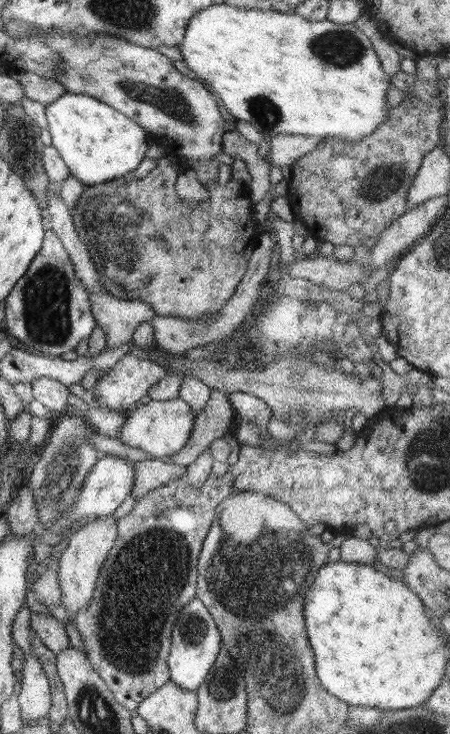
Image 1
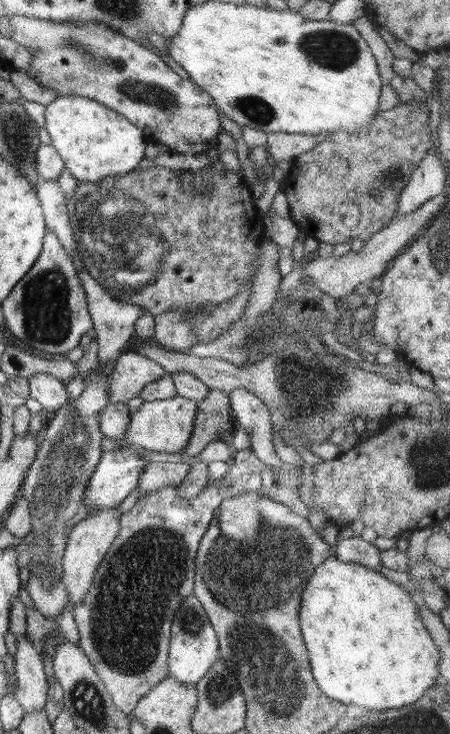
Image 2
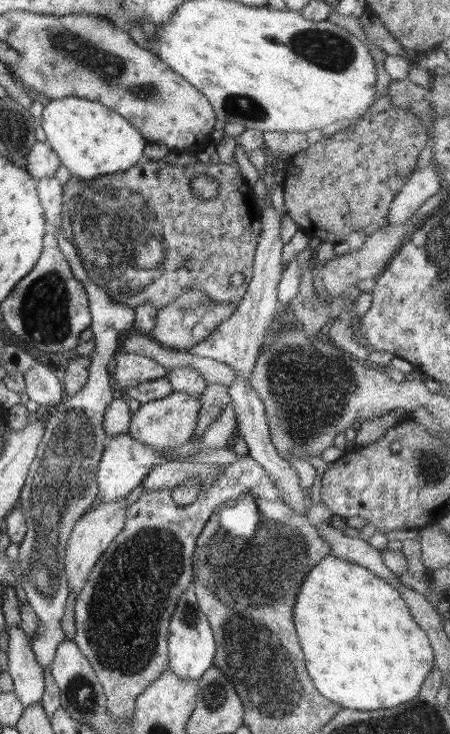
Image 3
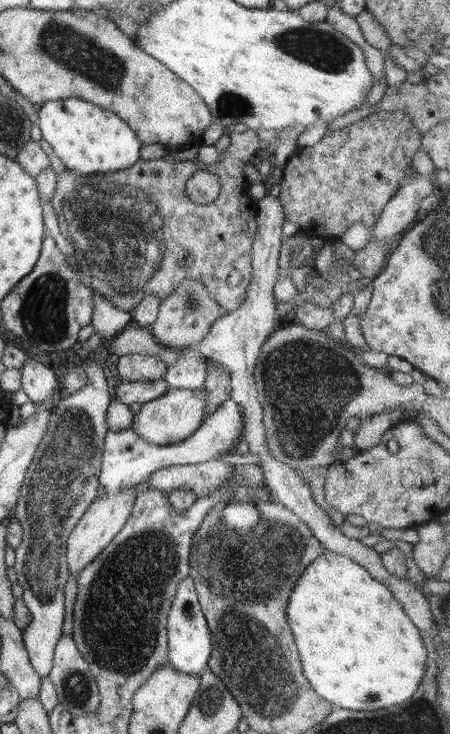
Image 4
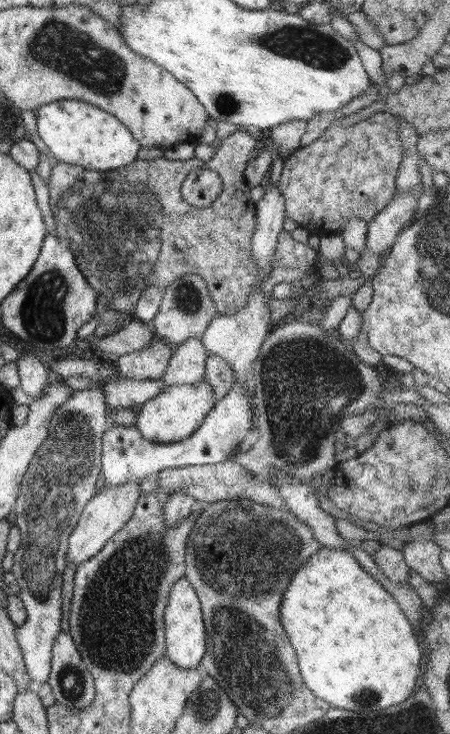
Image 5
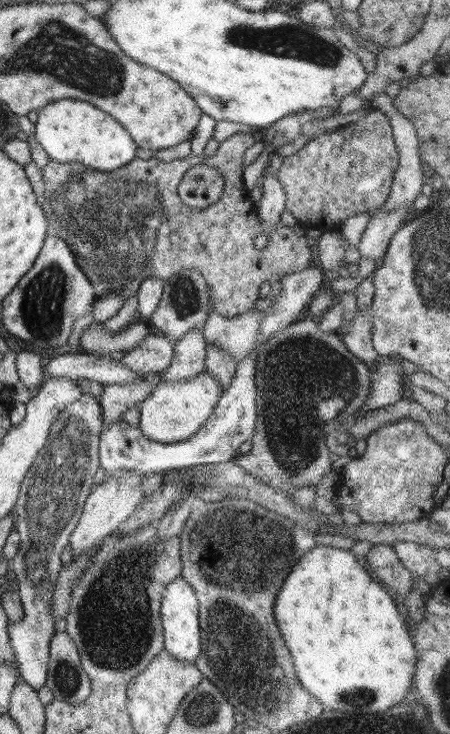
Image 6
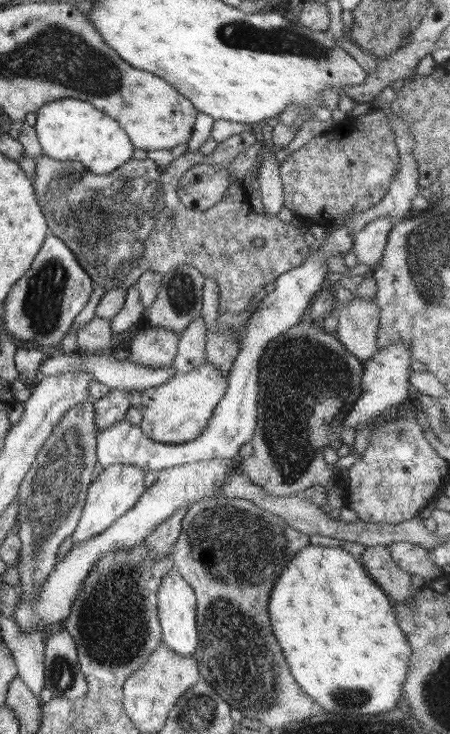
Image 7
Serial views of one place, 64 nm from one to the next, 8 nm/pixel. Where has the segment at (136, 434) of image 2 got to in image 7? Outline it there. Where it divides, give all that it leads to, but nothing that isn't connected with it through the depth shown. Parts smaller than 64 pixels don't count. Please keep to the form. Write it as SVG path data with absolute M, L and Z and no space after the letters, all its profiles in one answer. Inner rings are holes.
M207 362L200 368L170 377L163 385L141 391L142 420L139 424L144 434L158 443L186 444L192 442L207 428L211 414L228 388L227 378Z

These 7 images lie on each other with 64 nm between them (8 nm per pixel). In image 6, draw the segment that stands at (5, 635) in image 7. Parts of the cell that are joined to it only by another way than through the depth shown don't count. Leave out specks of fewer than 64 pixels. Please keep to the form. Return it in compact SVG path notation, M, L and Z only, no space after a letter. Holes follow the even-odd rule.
M83 395L59 412L47 441L26 473L14 505L14 528L21 538L16 557L9 570L16 575L16 592L25 613L20 623L10 623L8 636L17 660L19 676L34 690L45 686L48 678L50 641L55 632L56 617L51 607L56 580L62 570L60 555L77 527L86 497L94 486L99 465L99 436L106 429L99 399ZM32 540L32 548L30 548Z

